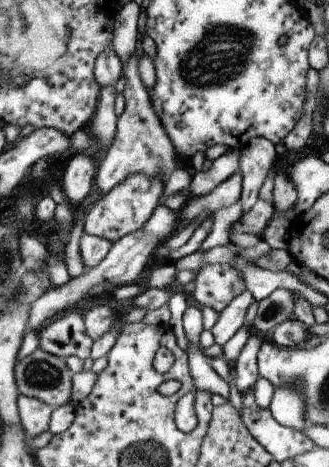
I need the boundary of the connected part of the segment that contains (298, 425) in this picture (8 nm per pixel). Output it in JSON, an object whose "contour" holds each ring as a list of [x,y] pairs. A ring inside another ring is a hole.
{"contour":[[[294,384],[294,386],[284,386],[274,390],[268,412],[280,426],[300,432],[306,426],[304,408],[306,408],[306,402],[304,402],[302,388]]]}

